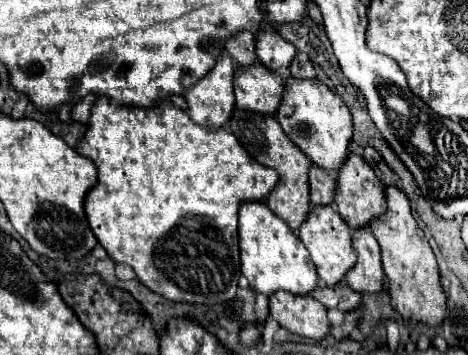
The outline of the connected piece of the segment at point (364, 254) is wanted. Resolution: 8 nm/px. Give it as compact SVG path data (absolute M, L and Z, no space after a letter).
M368 228L352 232L352 242L358 252L356 266L346 274L346 284L360 294L378 294L384 288L384 270L380 262L380 246Z

